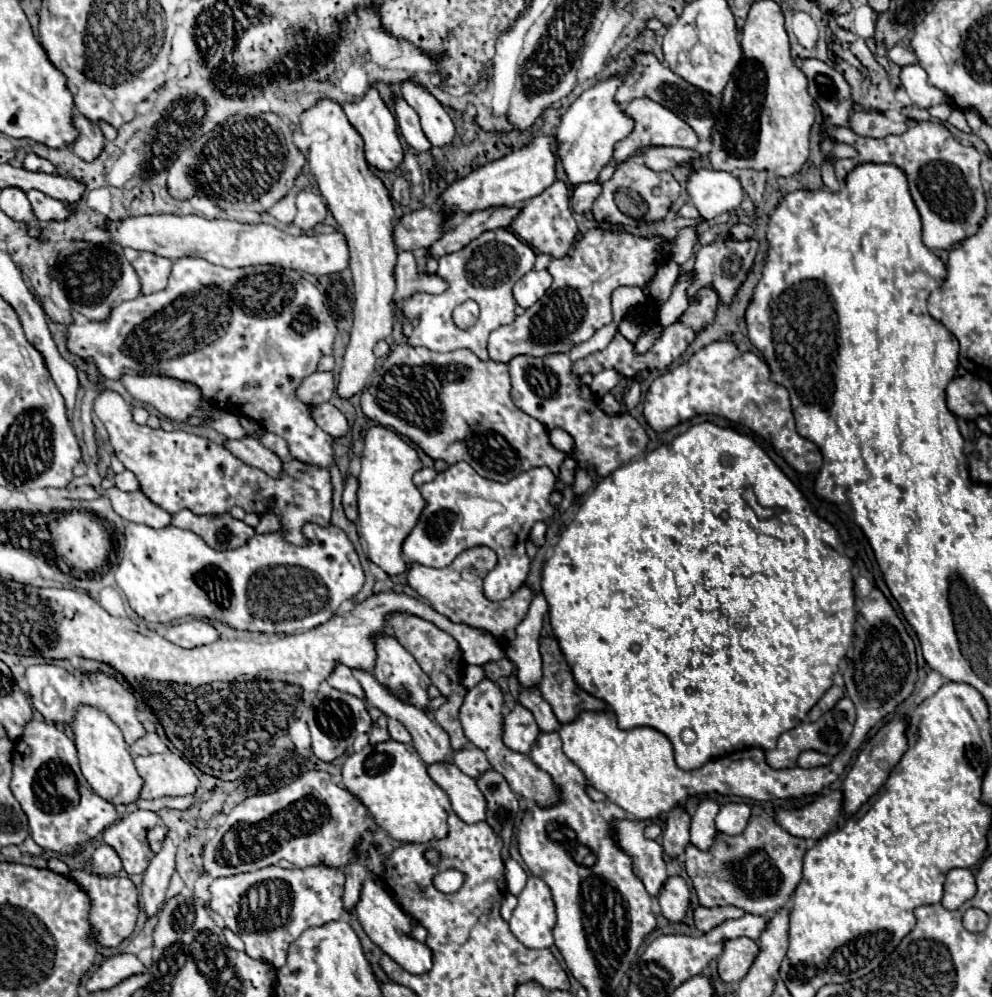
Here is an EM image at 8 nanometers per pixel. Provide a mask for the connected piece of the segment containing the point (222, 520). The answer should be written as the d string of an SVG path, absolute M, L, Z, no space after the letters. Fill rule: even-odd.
M184 509L172 515L172 525L200 535L212 549L218 551L242 547L248 539L252 539L252 535L256 535L254 527L246 525L240 519L234 519L230 513L222 517L200 517Z

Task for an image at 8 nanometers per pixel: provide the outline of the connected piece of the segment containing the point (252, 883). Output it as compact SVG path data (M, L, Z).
M270 865L260 871L214 879L210 885L210 909L244 941L246 953L252 959L262 959L280 969L286 963L290 943L306 929L342 917L342 885L344 873L340 867L312 865L306 869L282 869Z

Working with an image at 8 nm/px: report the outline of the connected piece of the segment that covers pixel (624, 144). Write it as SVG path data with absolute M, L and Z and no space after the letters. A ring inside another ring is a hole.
M634 99L632 103L626 105L626 113L636 121L634 131L622 139L612 155L612 161L600 171L598 179L604 183L612 177L612 171L616 171L616 167L620 167L620 163L624 163L628 157L636 157L636 151L640 151L640 147L690 147L694 149L698 145L698 135L692 131L692 127L688 127L688 123L684 123L678 115L674 115L672 111L668 111L666 107L662 107L660 103L652 101L652 99Z

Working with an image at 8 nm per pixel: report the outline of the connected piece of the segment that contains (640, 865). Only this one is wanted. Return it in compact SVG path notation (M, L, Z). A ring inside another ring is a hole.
M616 821L614 829L618 845L634 857L636 877L644 883L648 895L656 899L668 879L662 847L656 841L644 837L644 821Z

